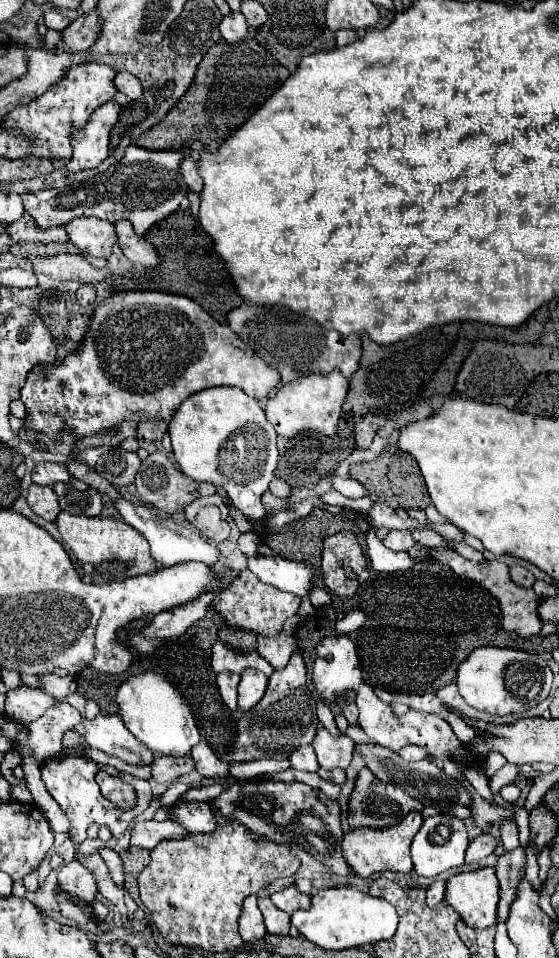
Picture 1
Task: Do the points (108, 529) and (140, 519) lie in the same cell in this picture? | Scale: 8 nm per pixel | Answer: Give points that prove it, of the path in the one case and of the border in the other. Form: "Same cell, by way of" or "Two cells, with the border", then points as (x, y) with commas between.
Two cells, with the border (121, 520), (136, 528), (147, 540), (151, 559), (154, 560), (157, 569)

